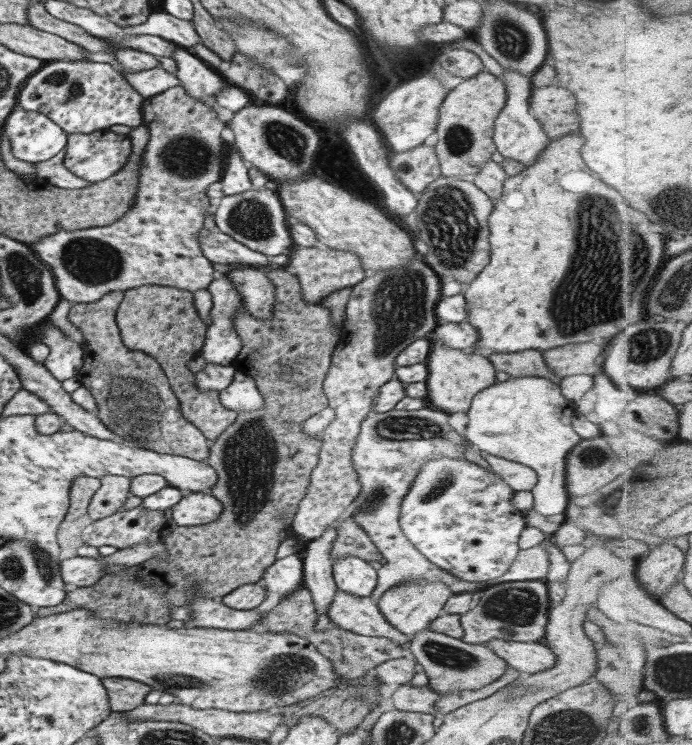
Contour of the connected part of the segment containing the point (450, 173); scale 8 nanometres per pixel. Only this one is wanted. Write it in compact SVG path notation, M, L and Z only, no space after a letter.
M482 71L466 79L447 94L441 104L437 124L438 142L435 149L444 177L473 177L482 164L497 150L493 141L496 117L506 104L505 84L494 74Z

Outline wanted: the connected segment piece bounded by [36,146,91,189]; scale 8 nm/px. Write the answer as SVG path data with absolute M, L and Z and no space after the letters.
M67 146L62 148L56 156L52 156L50 160L36 163L38 180L48 182L58 188L64 189L80 189L90 186L91 182L72 174L72 172L64 166L63 160L66 154L66 149Z

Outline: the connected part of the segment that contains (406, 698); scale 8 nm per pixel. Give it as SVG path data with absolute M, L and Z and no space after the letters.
M402 684L394 692L393 704L396 710L404 712L419 712L434 715L434 703L438 701L439 694L427 685L413 686L413 684Z

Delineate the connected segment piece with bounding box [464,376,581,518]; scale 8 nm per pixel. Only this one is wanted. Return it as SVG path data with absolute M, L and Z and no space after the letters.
M537 376L510 377L504 382L496 380L473 396L467 415L468 426L464 437L478 447L480 452L522 464L537 473L537 484L531 491L536 512L546 518L566 512L570 499L565 485L566 457L581 442L581 438L572 428L572 419L577 415L576 406L562 394L558 381Z

